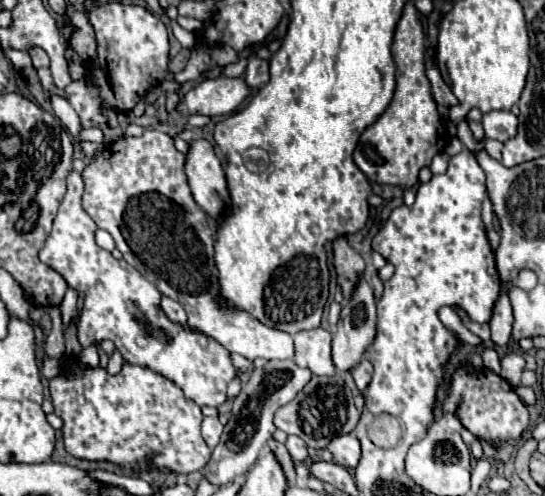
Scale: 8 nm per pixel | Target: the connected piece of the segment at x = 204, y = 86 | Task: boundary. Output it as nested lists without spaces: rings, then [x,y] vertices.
[[[221,75],[217,79],[205,79],[183,97],[183,101],[179,103],[179,111],[185,115],[203,113],[209,117],[227,115],[235,111],[249,93],[251,87],[243,77],[227,79]]]

